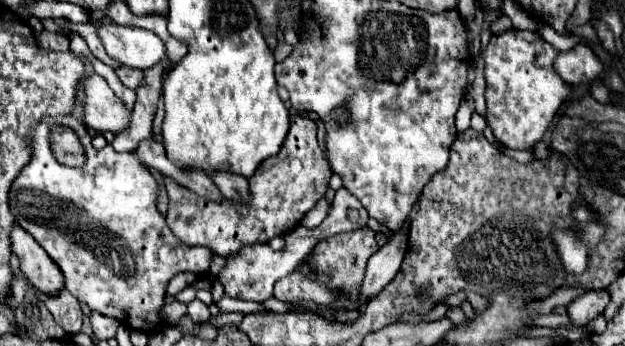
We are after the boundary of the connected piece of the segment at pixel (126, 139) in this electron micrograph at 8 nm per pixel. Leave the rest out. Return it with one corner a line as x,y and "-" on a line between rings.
170,58
158,62
150,70
144,72
142,84
136,88
136,106
132,111
132,118
128,129
122,134
116,134
112,148
116,152
134,152
139,142
152,138
152,120
158,108
160,92
162,92
162,78
172,68

